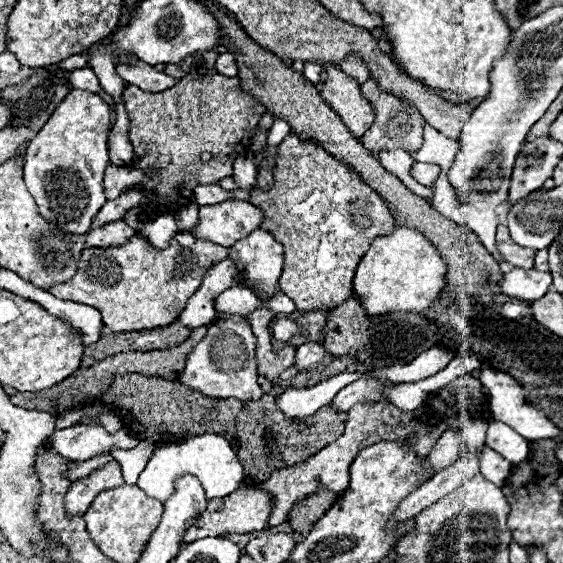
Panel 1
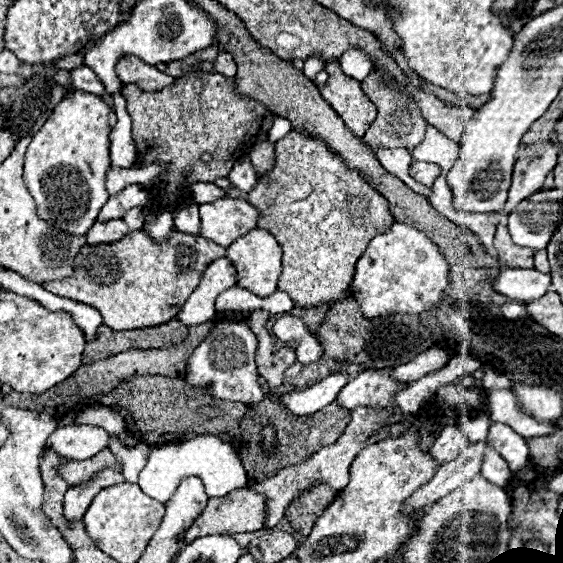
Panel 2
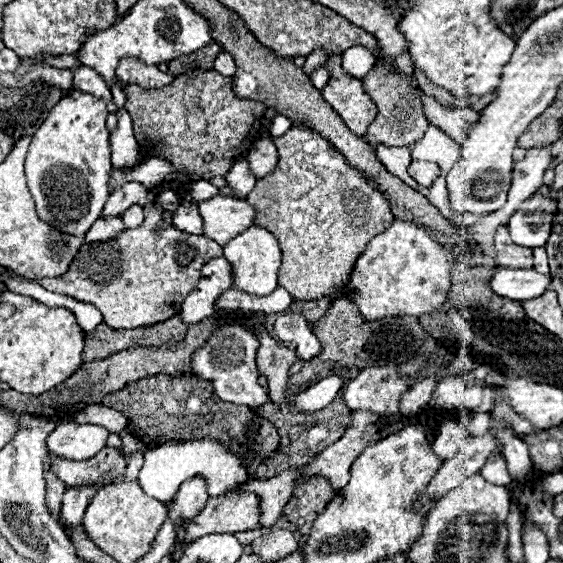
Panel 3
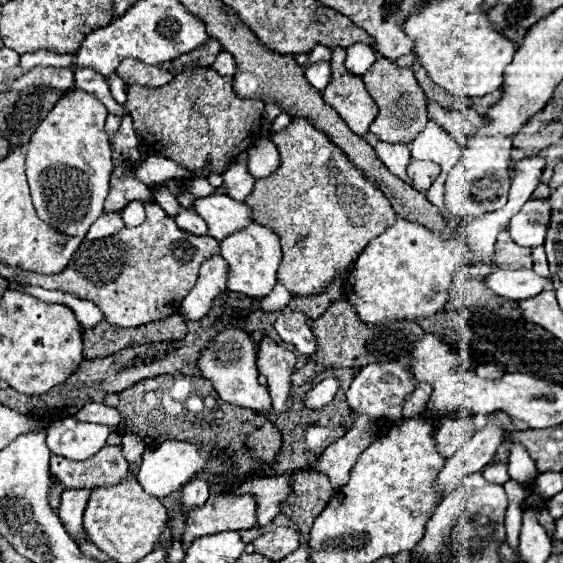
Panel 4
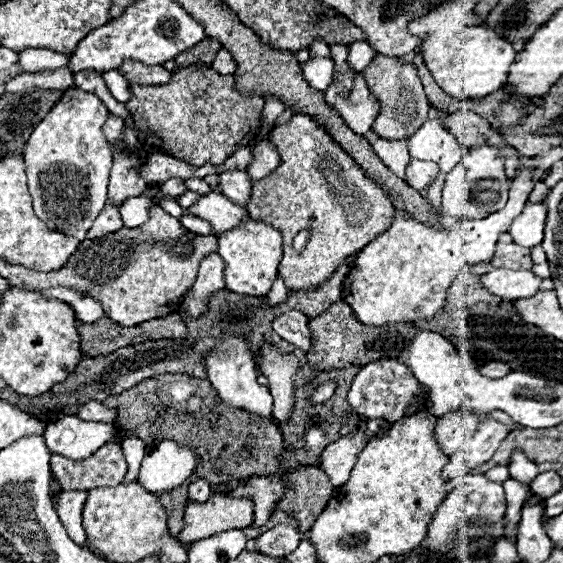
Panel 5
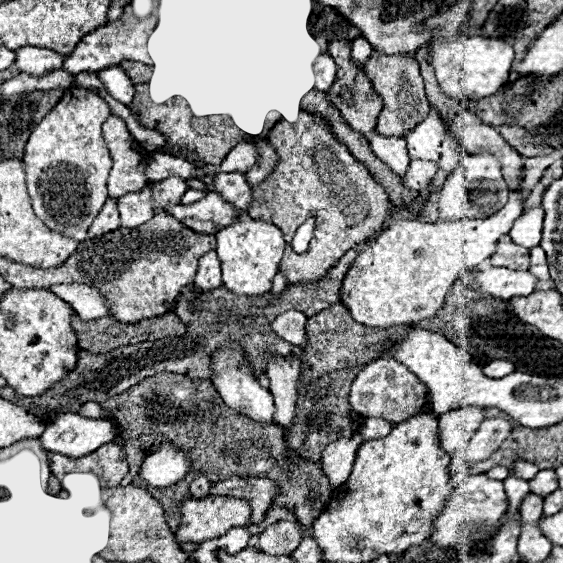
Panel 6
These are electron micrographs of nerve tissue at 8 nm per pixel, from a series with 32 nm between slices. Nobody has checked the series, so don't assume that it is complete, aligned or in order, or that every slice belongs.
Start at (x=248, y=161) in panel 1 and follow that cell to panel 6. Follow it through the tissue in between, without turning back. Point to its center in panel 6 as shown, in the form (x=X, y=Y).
(x=234, y=187)

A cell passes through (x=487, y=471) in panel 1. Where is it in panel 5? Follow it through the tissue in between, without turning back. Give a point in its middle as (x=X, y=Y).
(x=499, y=474)

